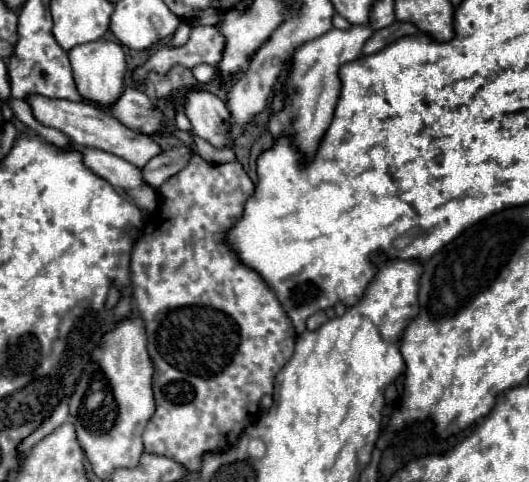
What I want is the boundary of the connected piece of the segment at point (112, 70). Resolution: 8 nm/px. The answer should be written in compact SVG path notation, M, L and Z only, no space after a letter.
M95 40L89 44L79 44L69 50L69 60L73 66L73 78L77 92L91 104L99 108L111 108L121 92L123 92L123 78L125 78L125 54L117 42Z

